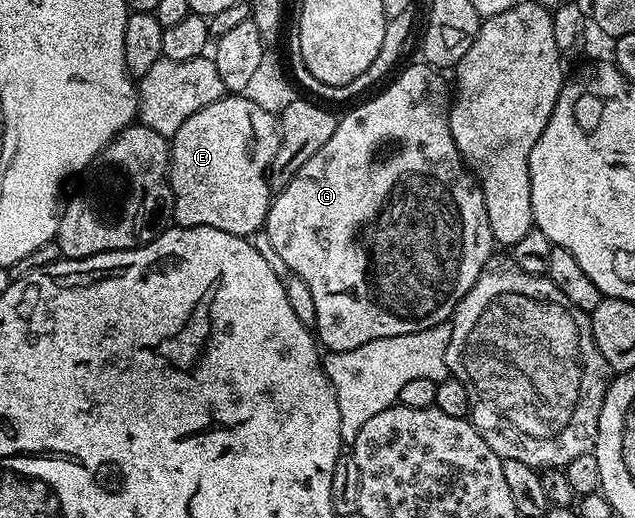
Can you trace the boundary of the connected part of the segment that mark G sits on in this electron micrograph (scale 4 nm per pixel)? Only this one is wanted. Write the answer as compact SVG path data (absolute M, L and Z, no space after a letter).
M428 64L409 66L382 94L374 96L370 102L354 108L350 114L341 114L337 120L335 133L282 190L276 191L270 201L269 211L265 217L263 232L267 240L271 240L275 252L287 264L289 274L298 274L311 288L311 297L315 300L316 337L320 345L329 352L347 352L351 348L359 348L371 340L379 340L387 336L403 336L407 332L423 332L440 322L452 319L459 303L467 296L467 292L479 279L480 273L489 258L494 257L495 241L491 224L487 224L487 204L483 200L483 192L468 166L465 165L459 148L451 136L449 127L449 108L451 90L445 87L438 71Z

